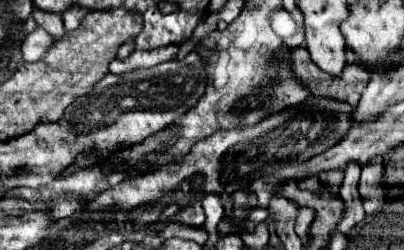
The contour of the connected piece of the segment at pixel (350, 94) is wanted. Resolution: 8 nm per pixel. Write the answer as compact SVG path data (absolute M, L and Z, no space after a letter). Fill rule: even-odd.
M305 47L291 49L289 61L291 61L295 79L299 79L301 85L309 93L313 93L317 97L331 97L331 99L347 101L351 105L359 103L359 97L371 77L369 69L365 69L365 65L361 65L357 61L347 63L345 69L341 71L341 77L333 77L333 75L317 69L317 65L311 61Z

